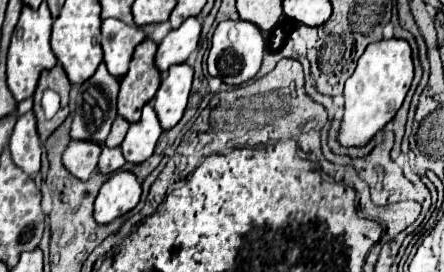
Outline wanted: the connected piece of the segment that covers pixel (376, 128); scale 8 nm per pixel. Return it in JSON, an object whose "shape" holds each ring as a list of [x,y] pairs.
{"shape":[[[390,38],[370,44],[358,60],[354,74],[346,80],[344,88],[344,122],[340,128],[340,144],[342,146],[362,146],[376,132],[380,132],[402,106],[406,92],[410,90],[414,78],[412,64],[412,48],[406,40]]]}

